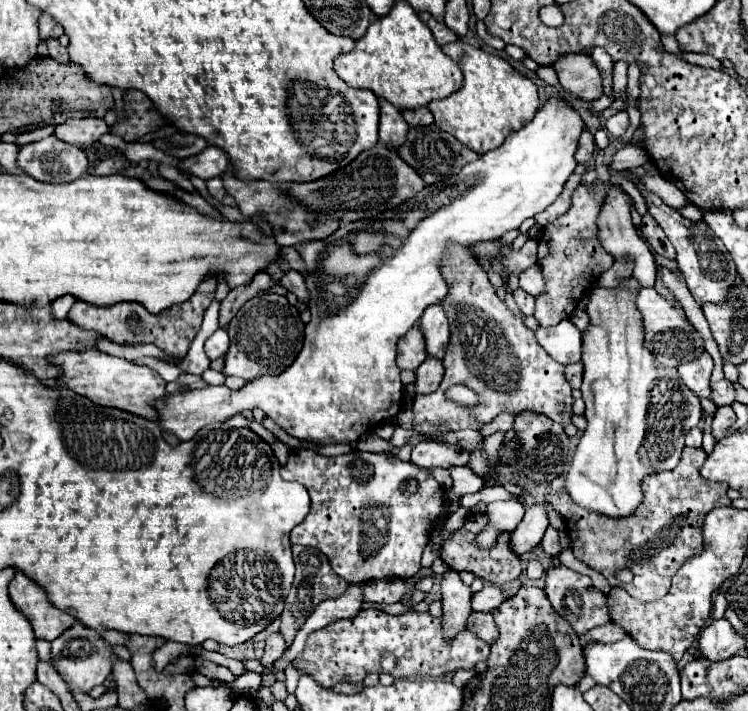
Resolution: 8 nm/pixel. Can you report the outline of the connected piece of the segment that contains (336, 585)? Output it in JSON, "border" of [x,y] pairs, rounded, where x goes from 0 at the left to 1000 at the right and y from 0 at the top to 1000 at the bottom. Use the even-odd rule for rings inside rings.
{"border":[[[390,768],[390,776],[393,776],[393,790],[396,790],[396,810],[393,810],[393,821],[390,821],[390,830],[382,841],[382,850],[380,850],[380,861],[374,866],[377,878],[374,878],[374,892],[380,895],[382,900],[382,909],[390,909],[393,903],[393,895],[396,889],[406,880],[409,869],[420,861],[420,855],[430,847],[430,844],[439,844],[439,841],[452,841],[463,833],[463,827],[468,824],[463,816],[457,816],[439,793],[439,785],[425,776],[422,771],[412,771],[412,768]]]}

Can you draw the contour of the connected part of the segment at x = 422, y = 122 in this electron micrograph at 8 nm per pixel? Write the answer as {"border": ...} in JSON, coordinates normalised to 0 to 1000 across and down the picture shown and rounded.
{"border":[[[561,152],[561,155],[537,155],[540,169],[548,177],[575,177],[580,172],[578,158],[572,152]]]}

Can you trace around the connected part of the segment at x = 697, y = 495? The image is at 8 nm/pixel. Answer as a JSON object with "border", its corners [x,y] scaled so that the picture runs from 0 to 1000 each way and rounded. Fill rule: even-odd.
{"border":[[[914,630],[912,644],[901,661],[888,661],[858,675],[858,709],[837,729],[816,729],[799,720],[775,714],[762,703],[757,689],[738,692],[730,686],[727,706],[757,729],[757,748],[767,759],[767,782],[783,796],[799,802],[816,824],[834,827],[842,838],[869,847],[885,841],[896,830],[896,816],[912,796],[912,788],[933,779],[939,771],[939,731],[944,720],[976,709],[971,698],[973,681],[941,675],[933,658],[941,653],[944,636],[939,630]],[[840,799],[848,807],[842,821],[824,816],[824,805]]]}

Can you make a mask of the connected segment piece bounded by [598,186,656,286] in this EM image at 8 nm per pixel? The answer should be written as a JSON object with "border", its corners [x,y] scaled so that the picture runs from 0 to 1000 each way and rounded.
{"border":[[[818,262],[810,273],[810,281],[807,281],[807,290],[802,295],[802,304],[799,304],[799,338],[802,343],[821,360],[821,363],[834,363],[834,360],[842,360],[848,363],[848,383],[845,388],[858,399],[858,402],[872,402],[874,399],[874,391],[877,391],[877,366],[874,366],[874,357],[869,354],[866,343],[853,332],[853,323],[848,321],[845,315],[845,307],[842,307],[842,295],[845,295],[845,284],[842,284],[842,276]]]}

